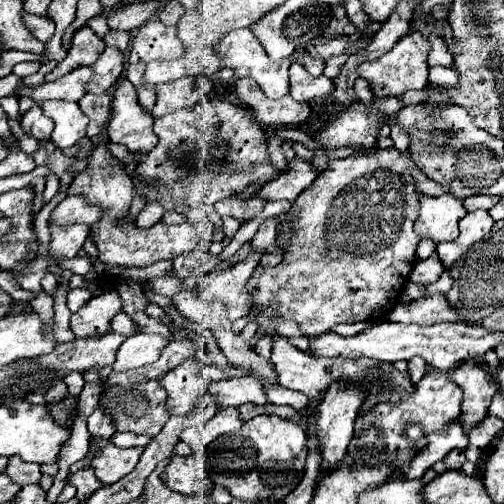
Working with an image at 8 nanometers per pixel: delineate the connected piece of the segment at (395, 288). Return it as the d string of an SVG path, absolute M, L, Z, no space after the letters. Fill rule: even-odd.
M396 146L332 160L332 166L296 198L300 218L292 228L292 244L284 250L282 262L274 268L256 266L248 280L248 290L252 290L252 298L256 298L260 326L262 310L272 302L278 302L276 314L296 320L306 336L324 334L336 324L366 322L390 312L400 302L400 292L404 292L408 284L408 274L416 260L416 246L421 240L413 229L420 210L420 192L410 174L414 166L416 162L410 150L400 152Z

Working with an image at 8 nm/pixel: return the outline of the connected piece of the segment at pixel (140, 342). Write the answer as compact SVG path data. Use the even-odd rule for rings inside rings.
M138 332L126 338L116 354L114 370L130 370L130 368L140 368L150 362L156 362L160 350L164 350L168 342L170 342L168 338L160 334L148 334L148 332Z

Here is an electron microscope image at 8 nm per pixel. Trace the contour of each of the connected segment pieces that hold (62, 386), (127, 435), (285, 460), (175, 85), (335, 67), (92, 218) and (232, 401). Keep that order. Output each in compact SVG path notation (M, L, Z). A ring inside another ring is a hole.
M57 380L54 386L44 394L46 404L55 404L64 399L68 393L66 384L62 380Z
M116 432L112 436L112 442L120 448L134 448L134 446L144 448L144 446L148 446L150 440L152 440L150 436L140 436L140 434L134 434L134 432L122 432L122 434Z
M256 416L242 424L242 428L226 438L216 438L204 454L208 476L214 484L228 488L234 498L240 500L266 500L284 498L290 494L302 474L306 462L302 426L292 426L278 416Z
M180 78L178 82L168 82L168 84L160 86L160 90L156 94L158 94L158 100L152 110L154 118L166 116L166 114L182 110L182 108L192 108L202 98L202 94L196 90L194 78Z
M340 56L340 58L334 58L332 62L326 62L326 68L324 68L324 76L328 78L334 78L336 72L340 72L340 68L344 66L344 62L348 60L348 56Z
M82 194L78 196L66 196L52 212L50 222L62 224L62 226L70 226L70 224L88 224L94 226L96 222L100 222L100 218L104 216L104 210L100 206L88 204L86 198Z
M242 376L242 378L228 378L212 382L208 392L216 396L218 406L242 406L246 402L252 404L266 404L266 396L262 386L254 376Z

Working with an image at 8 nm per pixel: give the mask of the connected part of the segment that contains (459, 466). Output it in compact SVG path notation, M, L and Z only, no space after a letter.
M452 450L452 454L448 454L448 458L444 458L444 462L446 462L448 468L452 468L452 470L464 470L466 456L464 456L462 450Z

